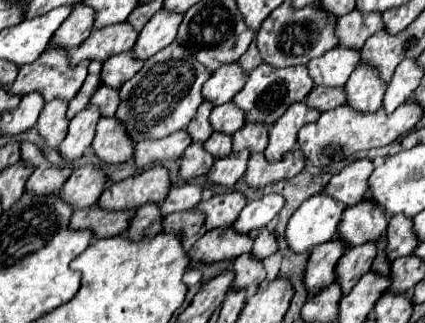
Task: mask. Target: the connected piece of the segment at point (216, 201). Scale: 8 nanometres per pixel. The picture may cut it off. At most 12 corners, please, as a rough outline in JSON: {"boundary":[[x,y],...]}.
{"boundary":[[239,191],[215,195],[197,205],[207,229],[237,221],[247,199]]}

